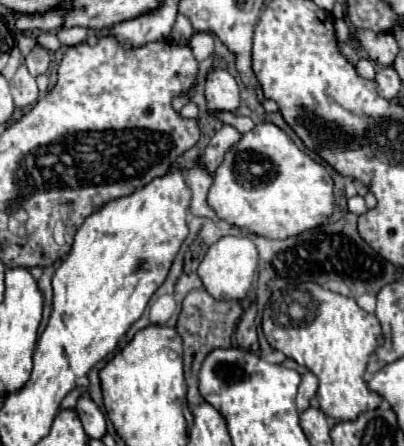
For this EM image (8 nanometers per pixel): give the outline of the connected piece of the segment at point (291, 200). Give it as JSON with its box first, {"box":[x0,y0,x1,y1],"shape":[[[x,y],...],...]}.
{"box":[208,123,334,239],"shape":[[[260,123],[228,149],[224,163],[214,173],[208,203],[220,219],[268,239],[288,239],[322,225],[334,213],[334,181],[324,165],[296,147],[296,143],[274,123]]]}

